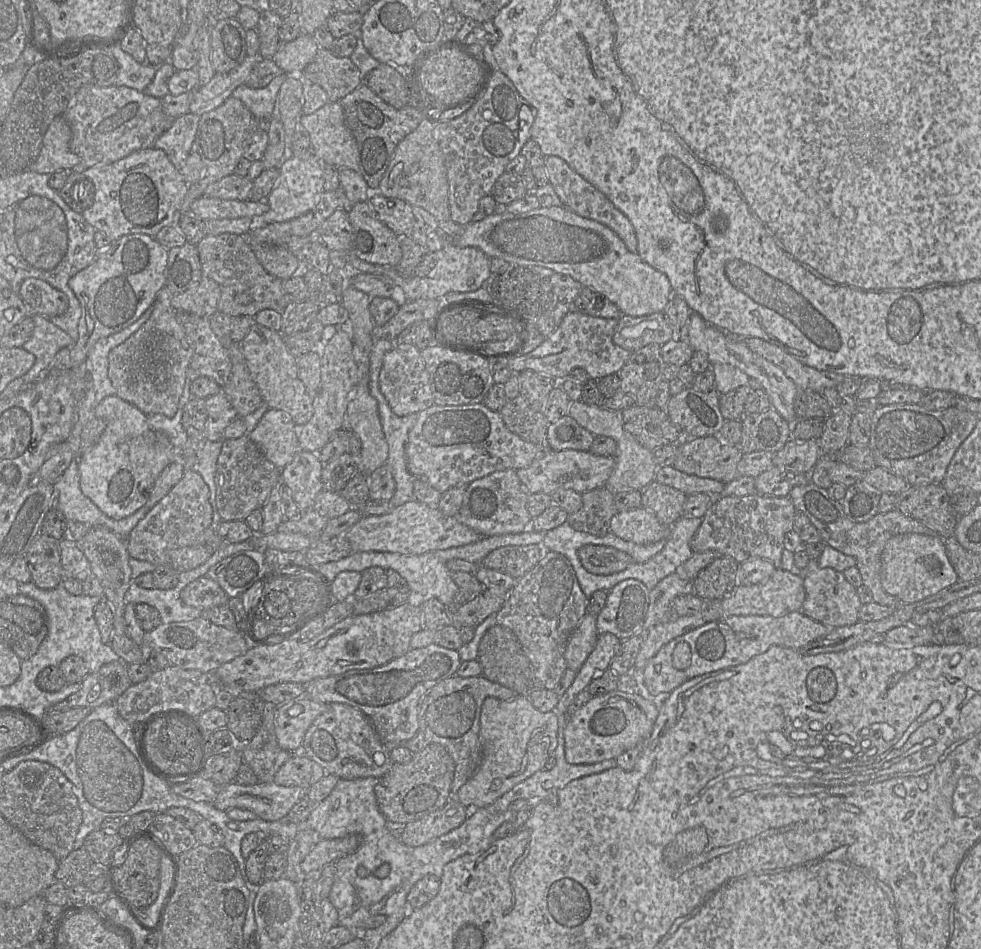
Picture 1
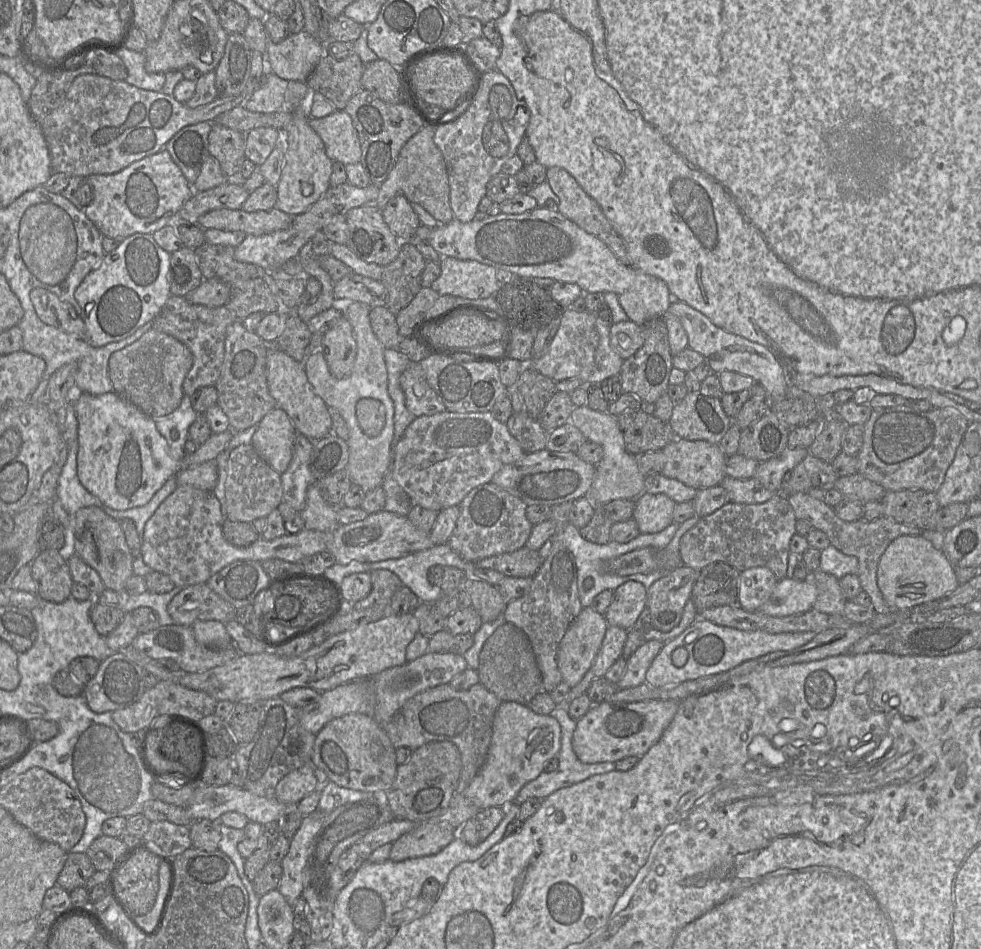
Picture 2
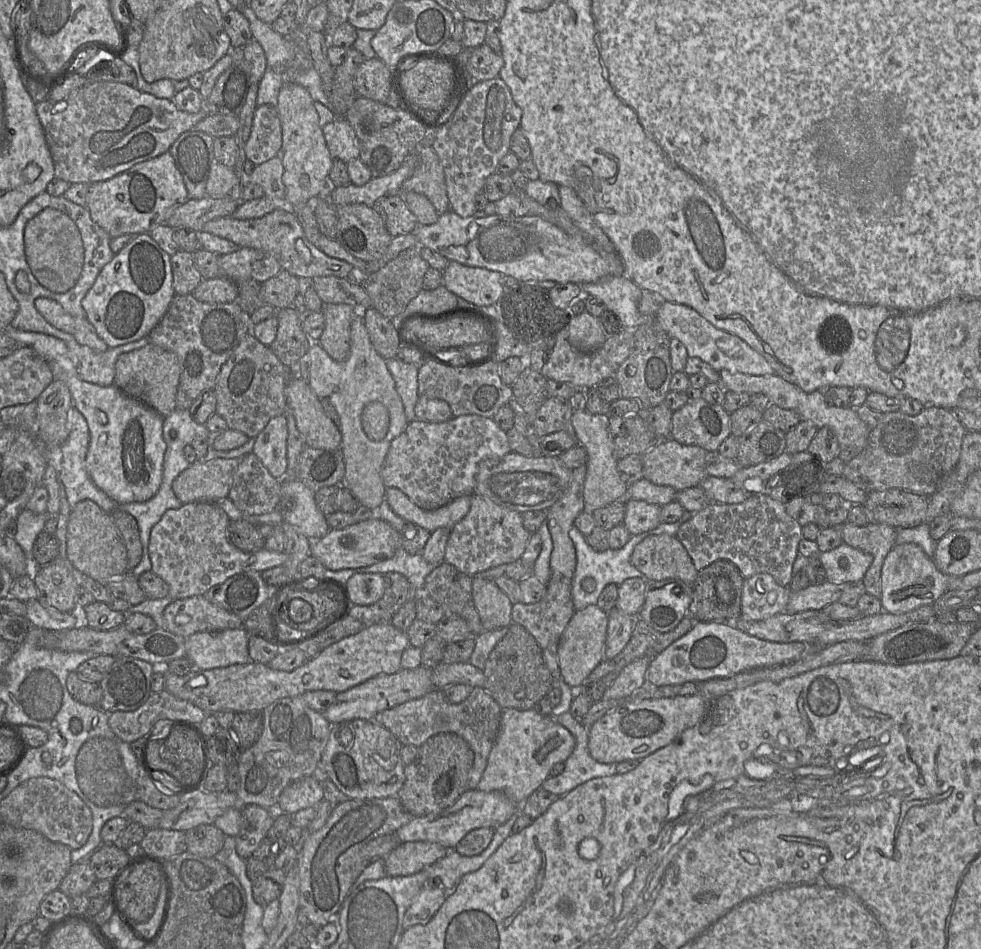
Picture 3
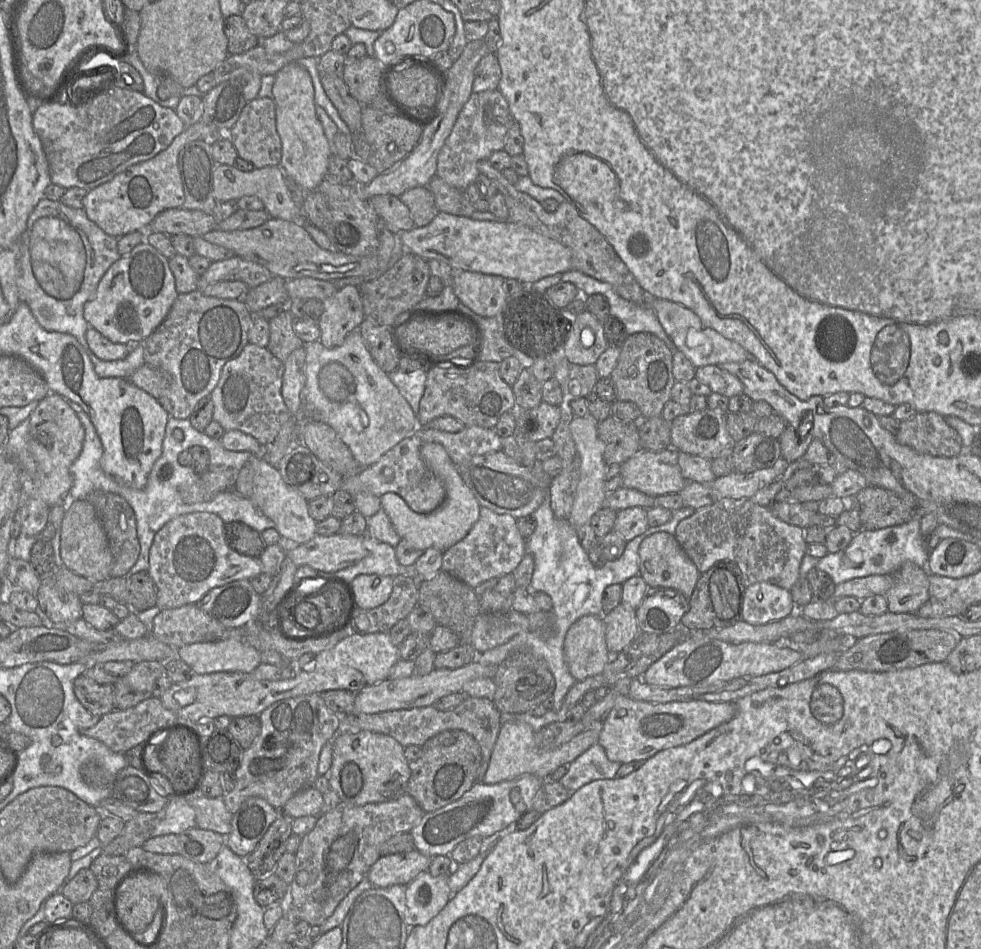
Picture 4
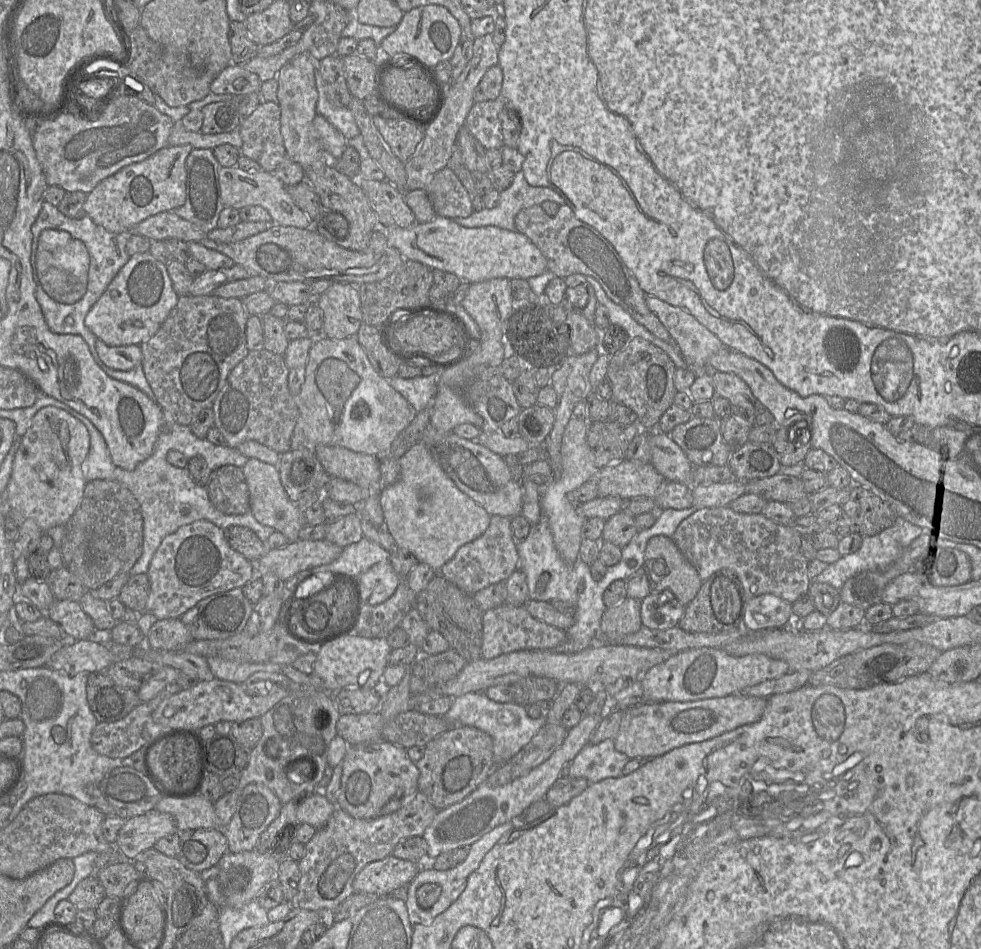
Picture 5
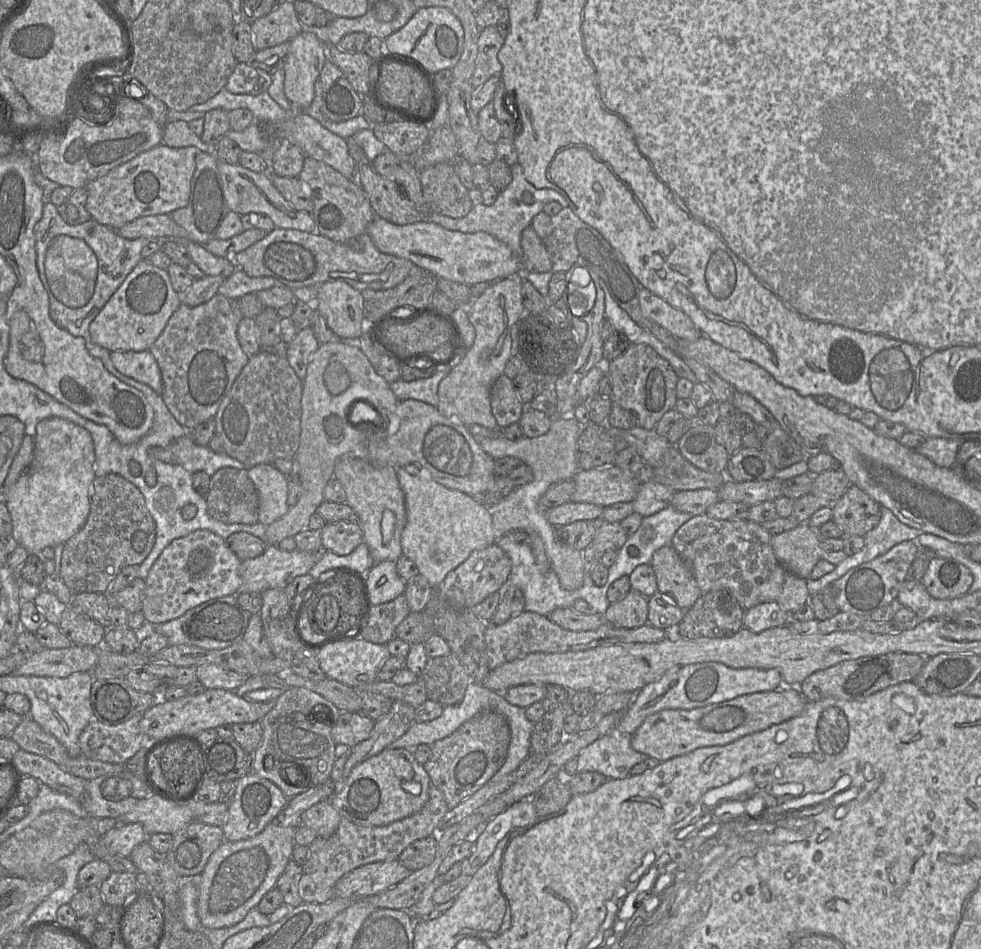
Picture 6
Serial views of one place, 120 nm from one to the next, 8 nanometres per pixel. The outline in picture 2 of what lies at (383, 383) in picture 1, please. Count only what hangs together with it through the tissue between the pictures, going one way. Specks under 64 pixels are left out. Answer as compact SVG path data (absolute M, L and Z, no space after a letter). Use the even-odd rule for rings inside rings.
M411 362L401 374L399 383L405 395L405 405L415 416L431 416L446 411L444 404L427 383L418 362Z

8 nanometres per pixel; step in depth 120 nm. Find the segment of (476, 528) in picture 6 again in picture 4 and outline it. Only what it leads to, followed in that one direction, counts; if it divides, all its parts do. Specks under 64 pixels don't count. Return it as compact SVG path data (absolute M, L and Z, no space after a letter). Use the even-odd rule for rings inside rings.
M435 442L424 443L421 446L420 453L428 468L444 484L446 490L444 502L430 513L419 514L413 511L398 494L388 492L380 497L381 507L388 515L401 540L423 552L428 548L436 548L444 552L468 534L479 519L481 506L462 480L457 466L452 462L441 444Z

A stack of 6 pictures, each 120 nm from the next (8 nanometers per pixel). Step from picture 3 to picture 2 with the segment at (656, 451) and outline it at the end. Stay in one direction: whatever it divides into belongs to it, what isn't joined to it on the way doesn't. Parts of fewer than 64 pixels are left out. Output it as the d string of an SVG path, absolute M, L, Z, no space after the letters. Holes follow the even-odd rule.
M675 438L661 451L665 457L661 474L696 490L718 486L726 477L727 456L717 444Z

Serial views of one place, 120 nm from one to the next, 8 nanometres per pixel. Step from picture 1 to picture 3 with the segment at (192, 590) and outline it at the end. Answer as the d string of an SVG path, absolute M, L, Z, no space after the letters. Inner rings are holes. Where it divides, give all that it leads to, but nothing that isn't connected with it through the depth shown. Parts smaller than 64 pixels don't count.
M203 595L173 600L163 612L165 630L184 638L197 632L240 628L243 620L209 602Z

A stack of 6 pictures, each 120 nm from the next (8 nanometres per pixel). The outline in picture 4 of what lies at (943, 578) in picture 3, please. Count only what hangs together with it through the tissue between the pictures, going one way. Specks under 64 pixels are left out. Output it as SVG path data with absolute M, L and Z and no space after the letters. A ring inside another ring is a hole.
M905 562L893 574L894 583L885 597L888 612L901 614L916 613L930 599L929 572L927 568Z

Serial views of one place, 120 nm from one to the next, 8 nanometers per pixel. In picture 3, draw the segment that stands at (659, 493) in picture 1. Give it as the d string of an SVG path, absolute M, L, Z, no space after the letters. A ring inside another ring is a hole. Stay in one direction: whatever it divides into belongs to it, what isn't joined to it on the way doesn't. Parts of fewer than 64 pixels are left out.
M623 499L625 502L625 517L623 525L631 536L639 535L655 529L660 523L661 508L640 500Z

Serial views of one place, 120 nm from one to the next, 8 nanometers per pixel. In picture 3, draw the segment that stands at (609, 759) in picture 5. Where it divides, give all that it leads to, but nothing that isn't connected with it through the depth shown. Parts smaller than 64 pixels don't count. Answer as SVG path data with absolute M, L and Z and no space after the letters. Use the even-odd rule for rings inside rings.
M563 713L556 721L564 726L575 738L575 748L564 762L563 772L555 777L548 777L541 785L544 790L559 797L567 794L577 786L593 779L617 774L616 764L599 763L588 751L588 729L571 716Z

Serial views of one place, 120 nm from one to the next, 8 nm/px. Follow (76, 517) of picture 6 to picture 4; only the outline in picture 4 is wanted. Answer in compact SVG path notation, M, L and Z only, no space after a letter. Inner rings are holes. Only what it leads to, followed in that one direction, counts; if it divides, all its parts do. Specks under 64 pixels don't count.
M50 392L38 402L37 407L29 416L28 449L37 463L37 475L34 480L24 479L24 496L38 498L50 507L67 504L67 494L72 486L70 467L82 450L85 436L81 422L67 401L70 400Z

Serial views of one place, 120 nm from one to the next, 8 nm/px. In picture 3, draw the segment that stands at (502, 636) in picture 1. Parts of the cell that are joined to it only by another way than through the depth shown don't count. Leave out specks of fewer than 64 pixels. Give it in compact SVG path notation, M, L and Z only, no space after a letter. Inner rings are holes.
M512 623L501 628L506 627L507 635L496 645L486 661L483 688L503 710L530 710L552 689L553 677L534 637L520 625Z

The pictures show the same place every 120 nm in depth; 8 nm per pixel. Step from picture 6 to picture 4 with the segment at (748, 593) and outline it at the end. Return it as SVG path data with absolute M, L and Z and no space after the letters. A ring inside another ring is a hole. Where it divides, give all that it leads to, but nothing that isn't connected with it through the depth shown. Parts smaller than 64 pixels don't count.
M747 498L722 499L696 509L694 514L677 525L674 536L700 574L708 571L719 561L733 560L740 568L746 588L757 582L768 582L790 591L799 579L800 566L807 547L804 529L781 521L772 514L769 508L757 505Z

